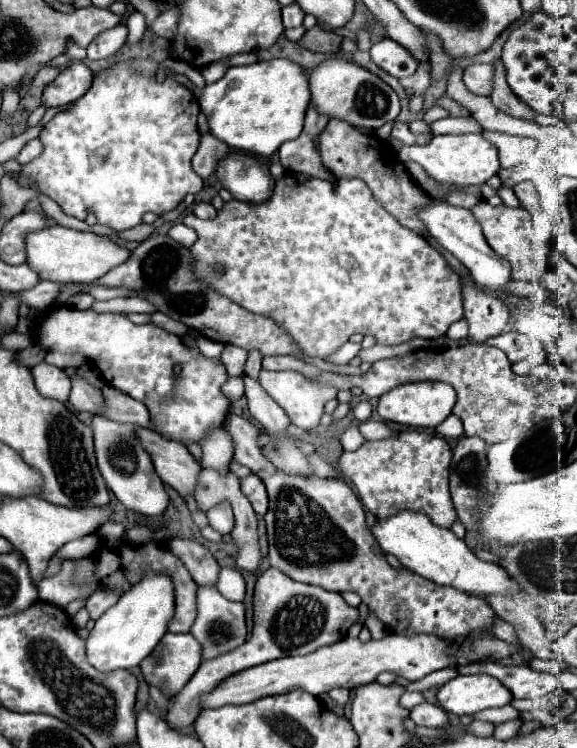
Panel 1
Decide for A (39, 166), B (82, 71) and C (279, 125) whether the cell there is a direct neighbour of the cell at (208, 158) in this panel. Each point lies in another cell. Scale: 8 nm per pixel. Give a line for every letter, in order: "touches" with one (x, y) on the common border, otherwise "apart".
A: touches (191, 162)
B: apart
C: touches (220, 140)

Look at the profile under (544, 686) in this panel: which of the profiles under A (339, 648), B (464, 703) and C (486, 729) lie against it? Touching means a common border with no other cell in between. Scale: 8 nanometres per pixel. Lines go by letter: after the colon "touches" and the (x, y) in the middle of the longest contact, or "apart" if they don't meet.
A: touches (477, 662)
B: touches (492, 676)
C: apart

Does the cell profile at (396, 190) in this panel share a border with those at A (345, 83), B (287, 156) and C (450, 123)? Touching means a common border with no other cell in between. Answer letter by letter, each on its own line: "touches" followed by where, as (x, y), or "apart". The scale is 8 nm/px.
A: touches (343, 120)
B: touches (319, 152)
C: apart

